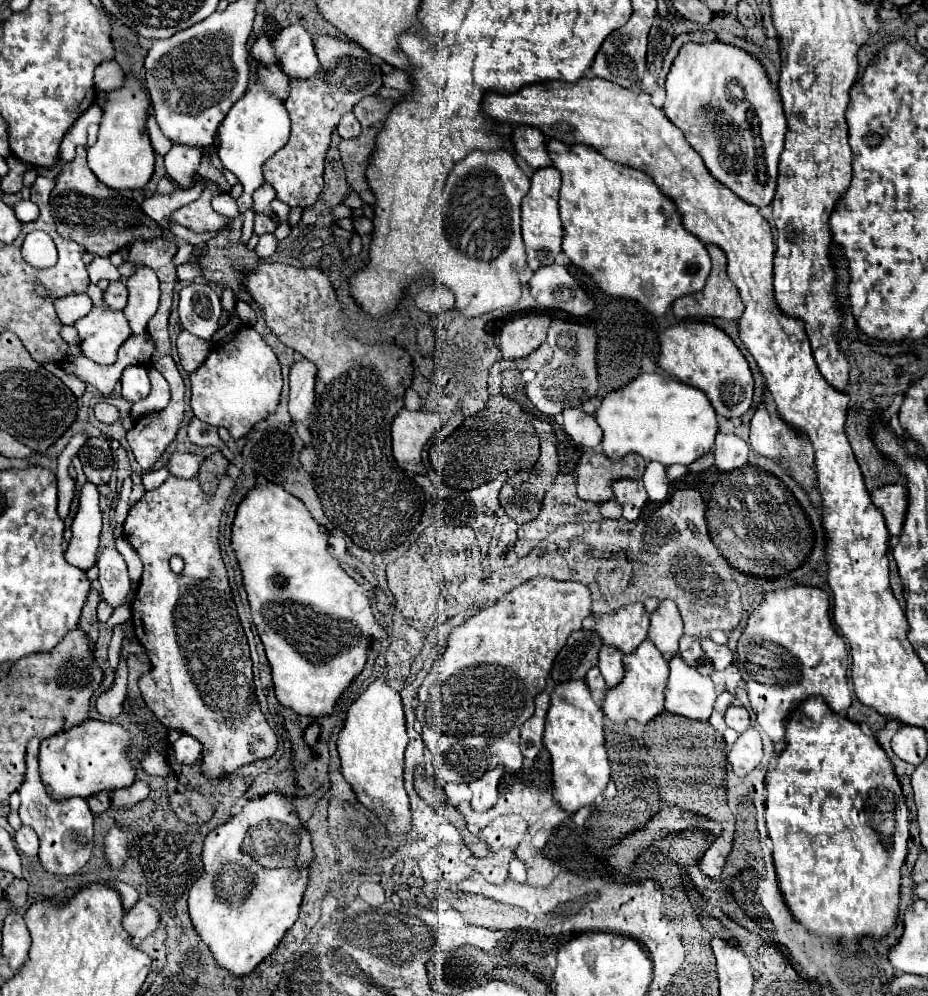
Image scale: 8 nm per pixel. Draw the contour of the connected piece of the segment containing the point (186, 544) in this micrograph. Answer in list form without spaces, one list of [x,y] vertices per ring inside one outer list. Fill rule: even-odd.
[[[170,475],[158,489],[148,491],[142,501],[130,509],[124,521],[126,539],[130,539],[144,563],[144,577],[131,606],[136,639],[142,643],[152,663],[152,669],[139,680],[140,692],[164,727],[184,731],[204,745],[202,771],[212,779],[224,777],[226,773],[232,773],[256,759],[272,757],[276,751],[276,735],[266,723],[254,695],[250,649],[236,613],[236,603],[232,599],[218,543],[220,515],[234,485],[236,481],[232,477],[220,475],[218,489],[208,495],[202,491],[198,475],[190,479]],[[174,555],[184,557],[186,563],[180,575],[176,575],[168,563]]]

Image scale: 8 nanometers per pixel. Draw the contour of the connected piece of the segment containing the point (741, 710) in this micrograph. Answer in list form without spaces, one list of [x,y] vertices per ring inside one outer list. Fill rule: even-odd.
[[[742,705],[728,707],[724,719],[726,719],[726,725],[732,727],[732,729],[736,729],[738,733],[742,733],[742,731],[746,731],[750,727],[750,713]]]

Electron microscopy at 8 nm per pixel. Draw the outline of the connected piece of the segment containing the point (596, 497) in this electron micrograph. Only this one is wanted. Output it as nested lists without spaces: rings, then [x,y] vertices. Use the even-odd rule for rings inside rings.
[[[584,453],[576,465],[576,489],[580,499],[602,503],[612,499],[612,483],[622,477],[642,477],[640,457],[606,459],[604,453]]]

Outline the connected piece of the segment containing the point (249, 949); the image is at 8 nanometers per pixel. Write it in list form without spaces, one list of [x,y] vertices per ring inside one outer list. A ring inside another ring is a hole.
[[[278,793],[248,801],[238,815],[208,833],[202,851],[204,873],[190,889],[188,909],[196,933],[212,951],[216,967],[234,977],[244,977],[278,947],[298,919],[310,861],[310,835],[298,821],[288,797]],[[228,867],[244,867],[244,871],[248,871],[248,883],[252,883],[248,895],[244,895],[244,891],[232,891],[240,903],[220,899],[220,895],[228,895],[228,891],[216,891],[216,879],[220,879]]]

